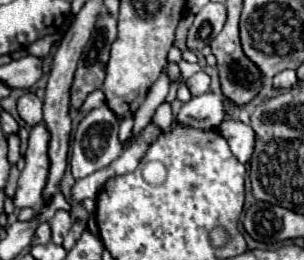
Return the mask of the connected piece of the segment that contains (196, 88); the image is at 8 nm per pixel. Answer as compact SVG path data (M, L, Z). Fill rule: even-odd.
M197 72L197 74L193 74L189 80L185 80L191 96L199 96L199 94L209 92L209 82L211 82L211 80L209 80L209 76L207 76L205 72Z

